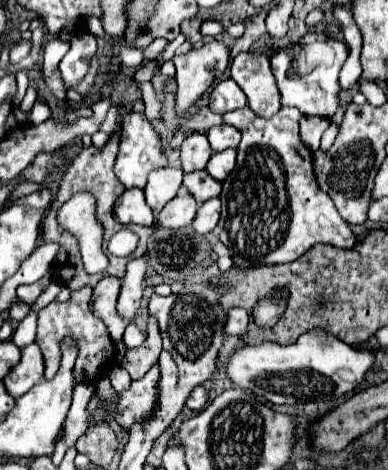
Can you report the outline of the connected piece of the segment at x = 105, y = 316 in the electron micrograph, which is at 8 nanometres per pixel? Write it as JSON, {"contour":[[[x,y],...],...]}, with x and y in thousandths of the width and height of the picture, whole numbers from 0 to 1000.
{"contour":[[[265,589],[245,606],[240,636],[235,636],[240,670],[255,674],[271,687],[271,696],[276,696],[291,726],[312,726],[317,704],[327,696],[322,683],[312,683],[312,674],[302,674],[302,662],[296,662],[307,611],[312,611],[312,598],[302,589]]]}

